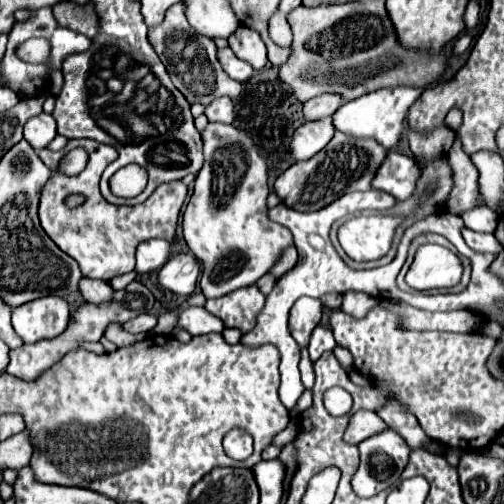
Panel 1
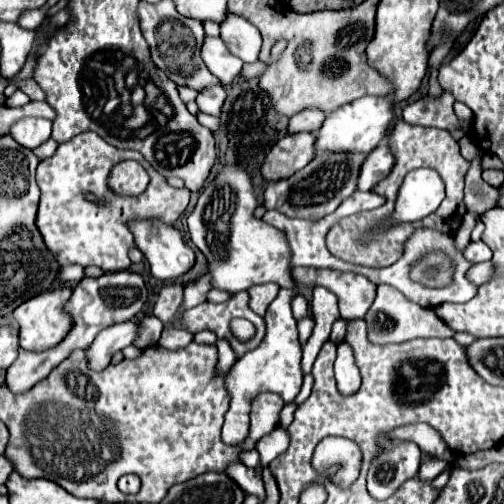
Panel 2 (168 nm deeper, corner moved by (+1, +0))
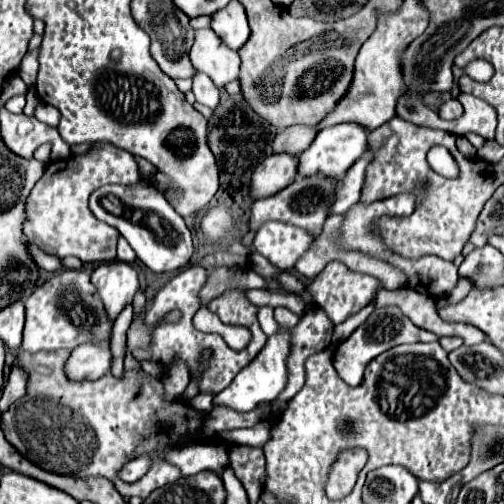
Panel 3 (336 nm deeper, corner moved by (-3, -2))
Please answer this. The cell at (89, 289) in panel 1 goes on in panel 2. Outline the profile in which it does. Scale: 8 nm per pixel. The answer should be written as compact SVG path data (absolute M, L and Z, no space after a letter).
M70 265L70 267L62 267L60 269L60 281L62 283L70 283L72 287L84 277L84 267L80 267L80 265Z

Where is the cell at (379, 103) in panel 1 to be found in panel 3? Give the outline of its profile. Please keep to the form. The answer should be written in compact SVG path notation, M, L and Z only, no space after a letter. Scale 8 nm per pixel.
M342 123L342 125L334 125L334 127L326 127L322 129L316 139L312 141L312 145L298 157L298 175L300 177L314 177L314 175L324 175L328 179L338 179L342 177L352 165L354 161L368 151L368 131L356 123Z

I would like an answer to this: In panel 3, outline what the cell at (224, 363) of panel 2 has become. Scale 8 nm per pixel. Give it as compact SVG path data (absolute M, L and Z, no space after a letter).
M200 393L198 397L190 399L190 405L194 409L200 409L200 411L212 411L212 393Z

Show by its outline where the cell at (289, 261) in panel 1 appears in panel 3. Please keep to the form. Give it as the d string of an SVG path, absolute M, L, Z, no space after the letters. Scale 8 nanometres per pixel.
M402 287L396 291L382 289L376 295L374 303L376 303L376 307L398 305L416 327L426 329L436 335L458 335L464 339L464 345L476 345L476 343L486 341L484 333L480 333L480 329L476 329L472 325L442 321L432 297L424 297L424 293L412 293L412 289L408 289L408 287Z

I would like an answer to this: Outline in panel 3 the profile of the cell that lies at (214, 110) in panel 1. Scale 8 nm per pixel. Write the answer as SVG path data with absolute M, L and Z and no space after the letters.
M196 73L192 77L192 93L198 103L208 105L210 109L216 109L216 105L220 101L220 89L204 73Z

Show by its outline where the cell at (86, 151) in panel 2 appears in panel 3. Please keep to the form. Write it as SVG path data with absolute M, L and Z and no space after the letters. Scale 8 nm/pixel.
M96 143L86 155L72 155L62 161L46 165L44 175L28 195L28 217L24 221L24 235L54 257L78 257L82 263L116 261L118 231L98 221L88 209L88 195L100 185L138 183L140 173L132 155L110 143Z

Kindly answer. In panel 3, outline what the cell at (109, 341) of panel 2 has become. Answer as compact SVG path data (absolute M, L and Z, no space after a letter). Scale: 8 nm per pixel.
M80 345L76 347L66 361L66 377L70 381L94 381L110 371L110 349L102 349L96 345Z

